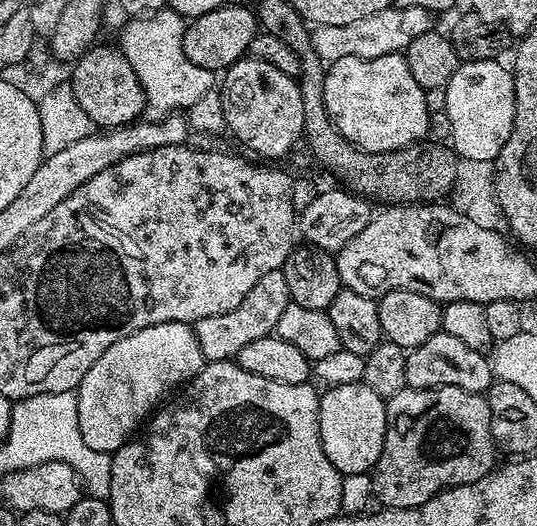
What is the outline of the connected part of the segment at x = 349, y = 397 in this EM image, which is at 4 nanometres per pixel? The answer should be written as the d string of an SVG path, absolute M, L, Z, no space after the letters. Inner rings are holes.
M363 382L335 384L324 391L320 393L319 402L319 438L323 454L331 458L331 466L335 466L342 477L372 473L379 462L387 430L386 397L375 394L375 390Z

